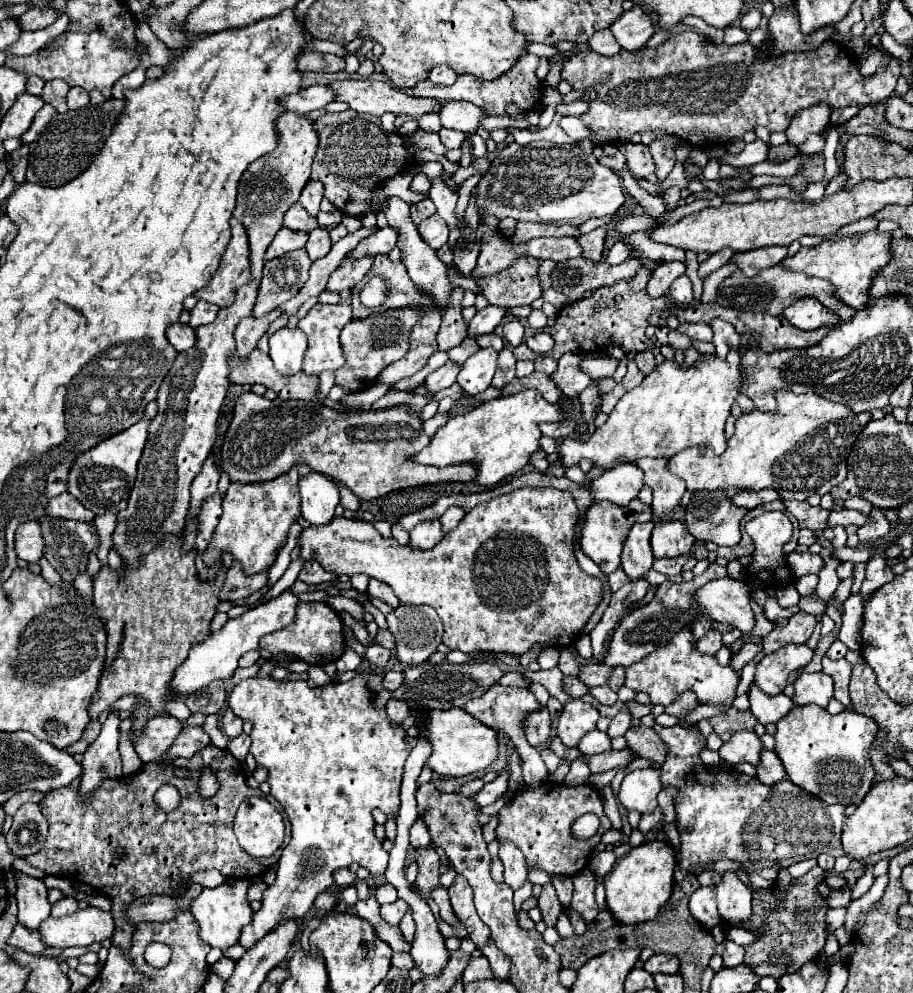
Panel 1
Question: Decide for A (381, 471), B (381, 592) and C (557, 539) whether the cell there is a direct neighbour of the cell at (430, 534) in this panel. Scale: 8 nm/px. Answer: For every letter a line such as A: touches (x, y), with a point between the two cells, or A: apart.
A: apart
B: apart
C: touches (428, 548)

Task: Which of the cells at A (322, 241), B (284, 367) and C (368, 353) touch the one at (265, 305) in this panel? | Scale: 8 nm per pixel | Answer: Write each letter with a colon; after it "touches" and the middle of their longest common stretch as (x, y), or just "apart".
A: touches (308, 254)
B: apart
C: apart

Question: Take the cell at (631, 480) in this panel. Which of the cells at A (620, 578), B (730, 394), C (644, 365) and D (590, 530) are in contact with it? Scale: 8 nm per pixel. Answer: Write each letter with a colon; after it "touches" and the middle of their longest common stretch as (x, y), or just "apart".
A: apart
B: touches (620, 464)
C: apart
D: touches (615, 503)

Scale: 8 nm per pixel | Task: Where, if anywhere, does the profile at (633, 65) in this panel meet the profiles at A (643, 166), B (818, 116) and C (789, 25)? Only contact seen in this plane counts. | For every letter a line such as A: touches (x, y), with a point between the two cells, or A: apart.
A: touches (621, 140)
B: touches (806, 108)
C: touches (798, 51)

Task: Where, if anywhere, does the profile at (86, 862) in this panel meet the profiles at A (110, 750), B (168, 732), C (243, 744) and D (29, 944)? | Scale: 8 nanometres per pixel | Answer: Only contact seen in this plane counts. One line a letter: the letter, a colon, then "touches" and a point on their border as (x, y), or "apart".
A: touches (96, 788)
B: touches (150, 762)
C: touches (233, 755)
D: apart

